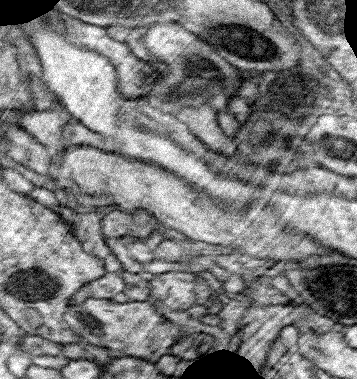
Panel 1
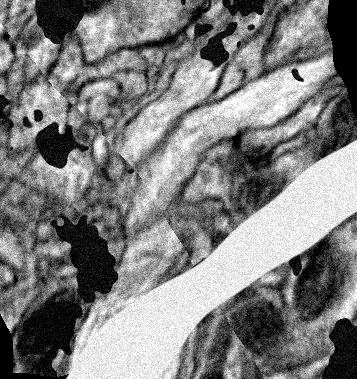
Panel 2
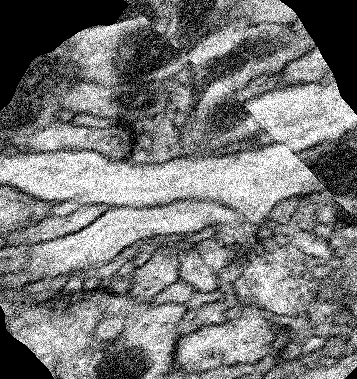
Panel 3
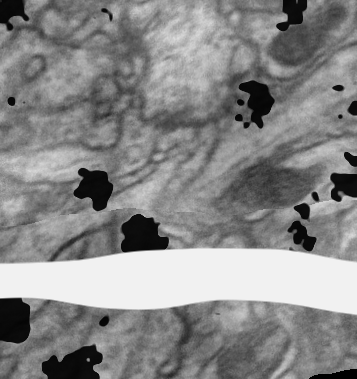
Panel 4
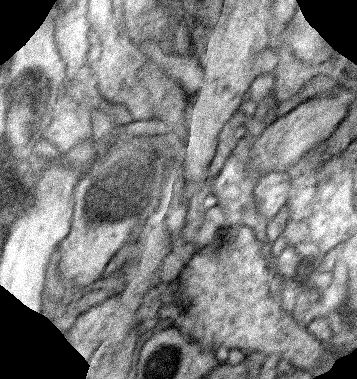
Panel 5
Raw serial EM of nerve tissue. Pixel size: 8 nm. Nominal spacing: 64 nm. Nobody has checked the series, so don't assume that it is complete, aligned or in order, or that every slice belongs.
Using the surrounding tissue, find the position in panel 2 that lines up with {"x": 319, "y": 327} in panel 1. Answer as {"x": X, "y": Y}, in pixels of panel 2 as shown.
{"x": 12, "y": 310}

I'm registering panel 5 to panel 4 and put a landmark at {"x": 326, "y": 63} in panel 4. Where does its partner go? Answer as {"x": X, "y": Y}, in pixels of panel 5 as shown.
{"x": 126, "y": 374}

